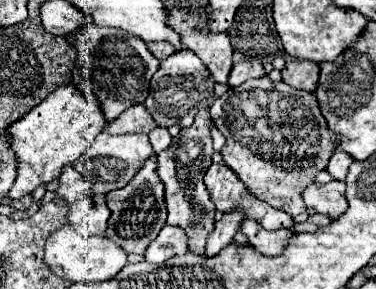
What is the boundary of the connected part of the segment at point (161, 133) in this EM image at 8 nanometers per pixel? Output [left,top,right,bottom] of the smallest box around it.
[148,127,172,153]

